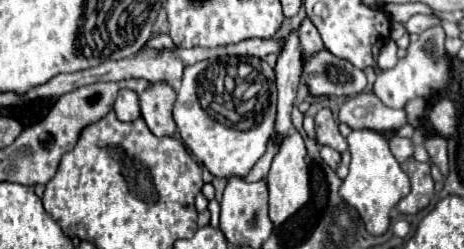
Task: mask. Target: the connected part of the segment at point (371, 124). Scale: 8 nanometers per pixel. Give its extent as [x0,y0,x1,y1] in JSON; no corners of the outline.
[339,92,407,130]

